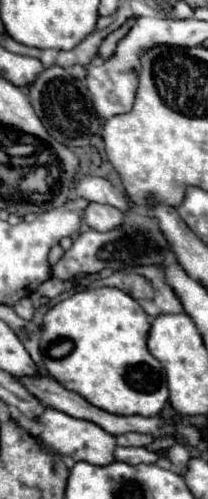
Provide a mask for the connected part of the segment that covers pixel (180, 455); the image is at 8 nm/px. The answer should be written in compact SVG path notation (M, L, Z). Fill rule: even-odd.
M173 444L173 446L167 448L163 454L175 464L175 472L177 472L177 474L185 474L187 464L189 464L189 460L191 460L191 454L185 450L183 444Z

